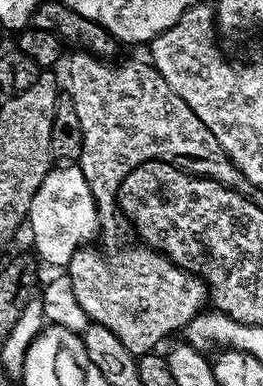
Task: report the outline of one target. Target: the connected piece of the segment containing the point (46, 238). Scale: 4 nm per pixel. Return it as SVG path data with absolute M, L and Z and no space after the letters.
M66 162L61 166L51 167L44 182L40 182L40 190L36 190L36 198L32 198L28 228L29 224L30 232L34 235L33 251L43 265L69 264L72 254L76 254L78 248L89 245L93 241L90 239L93 236L95 239L99 235L96 202L92 198L92 190L88 190L88 182L84 182L84 174L77 163Z

